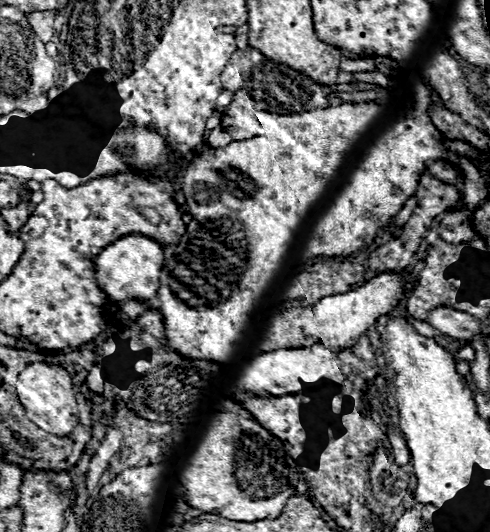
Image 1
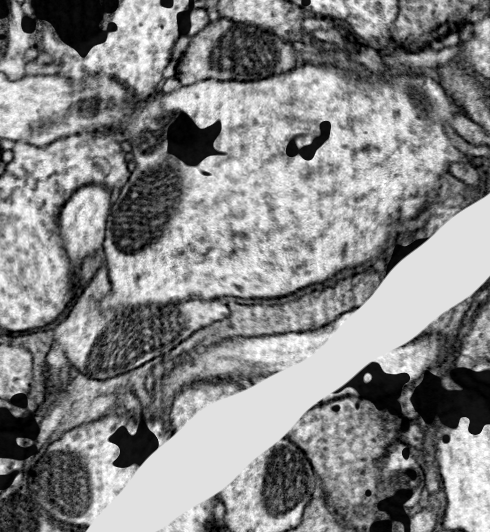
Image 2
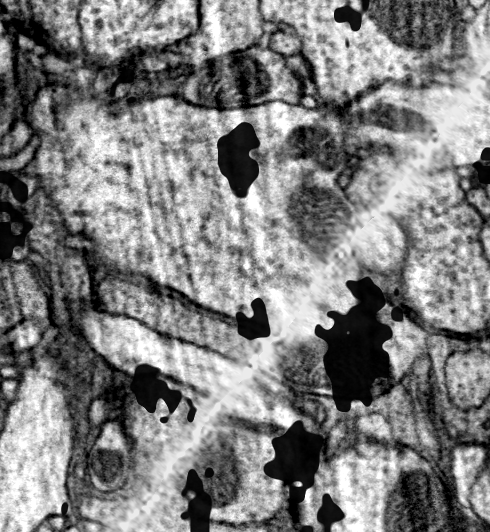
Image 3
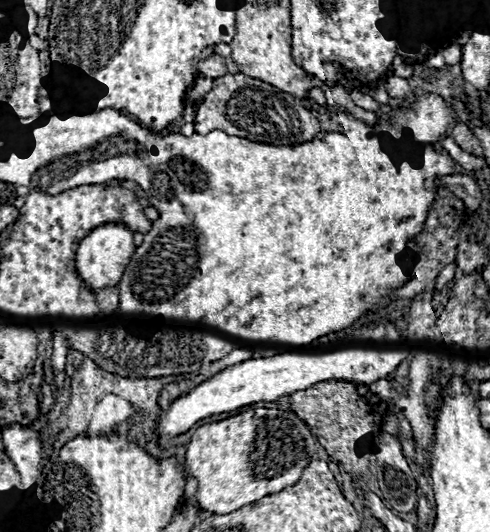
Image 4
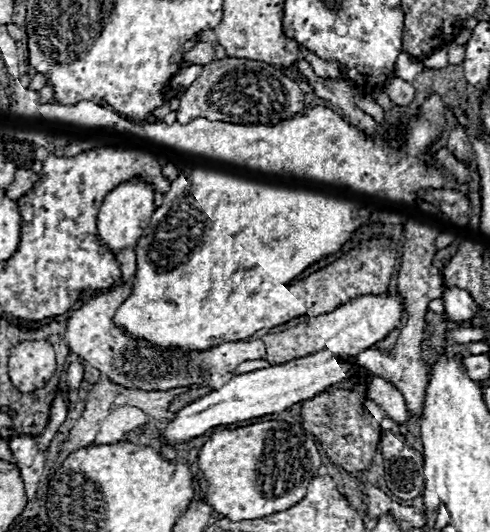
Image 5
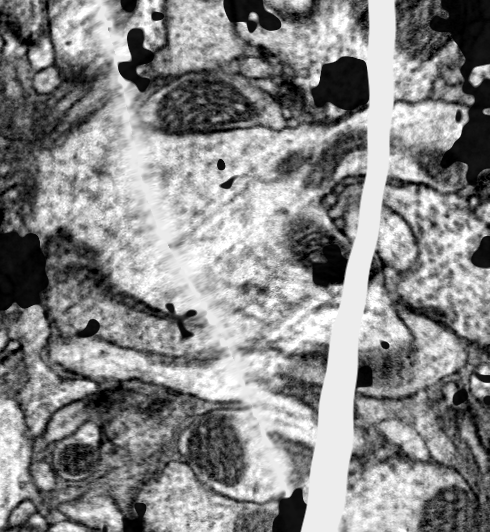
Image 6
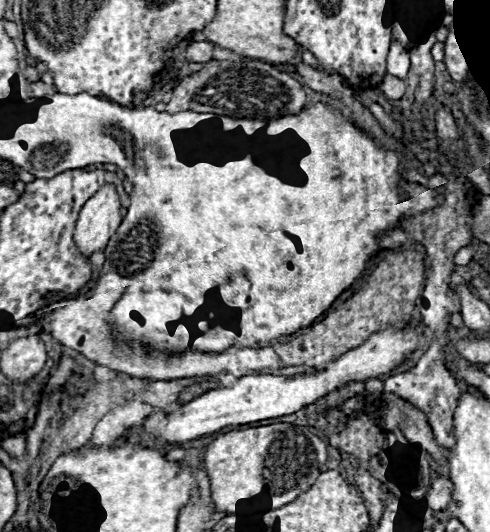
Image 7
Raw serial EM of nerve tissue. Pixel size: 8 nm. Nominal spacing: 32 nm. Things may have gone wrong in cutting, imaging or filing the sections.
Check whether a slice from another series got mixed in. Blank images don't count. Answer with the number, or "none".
none

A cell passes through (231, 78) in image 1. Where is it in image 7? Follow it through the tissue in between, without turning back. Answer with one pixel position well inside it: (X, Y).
(200, 53)

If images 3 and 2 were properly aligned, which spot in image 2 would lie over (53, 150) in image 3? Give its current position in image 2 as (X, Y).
(430, 137)

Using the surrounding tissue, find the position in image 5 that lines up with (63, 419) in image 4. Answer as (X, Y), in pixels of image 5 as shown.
(73, 430)

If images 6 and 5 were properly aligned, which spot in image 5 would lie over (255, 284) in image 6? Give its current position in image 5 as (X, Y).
(234, 270)

